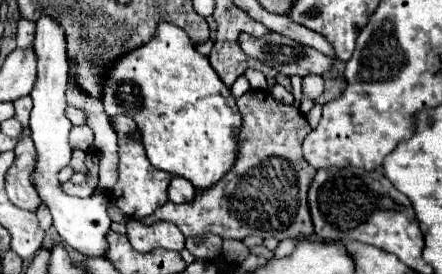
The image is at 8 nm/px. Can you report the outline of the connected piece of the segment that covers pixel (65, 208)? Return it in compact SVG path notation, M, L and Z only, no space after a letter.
M38 19L34 53L38 61L38 79L34 91L30 93L34 99L34 109L30 113L30 129L32 141L36 145L36 167L32 173L34 189L40 195L40 201L50 209L54 217L54 227L60 233L62 241L76 249L86 257L106 257L108 241L106 235L110 231L110 217L106 213L108 199L104 195L92 195L90 199L70 197L60 189L58 171L70 163L72 147L68 145L68 133L72 123L66 119L66 83L68 83L68 59L66 59L66 43L62 39L62 31L58 31L58 23L50 23L50 19Z

